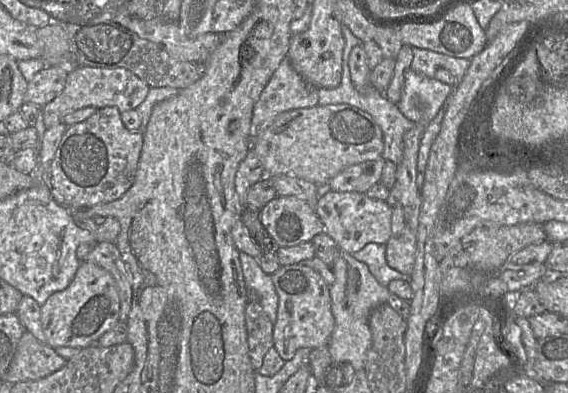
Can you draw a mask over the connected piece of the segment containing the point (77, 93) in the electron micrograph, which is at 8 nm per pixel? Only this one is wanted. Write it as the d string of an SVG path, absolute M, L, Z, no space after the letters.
M77 66L68 73L62 92L41 107L44 125L47 129L63 123L63 117L66 114L85 107L94 107L96 109L116 107L120 113L135 110L144 101L149 88L144 81L124 67Z

